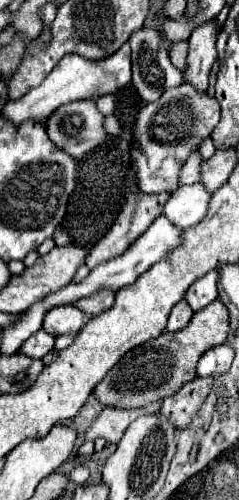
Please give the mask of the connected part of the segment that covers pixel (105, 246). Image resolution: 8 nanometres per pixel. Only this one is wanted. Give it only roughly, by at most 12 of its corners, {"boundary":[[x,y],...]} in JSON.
{"boundary":[[135,194],[87,256],[121,256],[161,214],[169,194]]}

